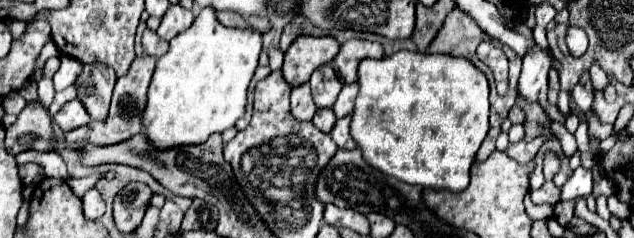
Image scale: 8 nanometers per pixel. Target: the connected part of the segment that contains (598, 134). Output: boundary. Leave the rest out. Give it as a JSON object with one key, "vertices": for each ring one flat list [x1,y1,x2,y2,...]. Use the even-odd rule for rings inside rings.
{"vertices":[[590,108,590,110,588,110,586,120,588,120,588,124,590,124,590,128,588,128,588,138,604,140,604,138,608,138,608,136,610,136,612,126,610,126,610,124,602,124,602,122,600,122,600,118,598,118,598,114,594,112,594,108]]}

